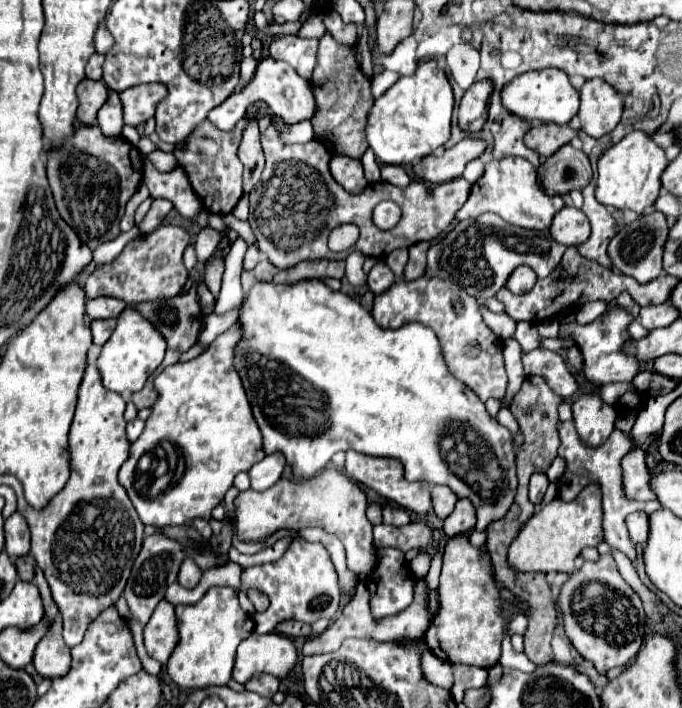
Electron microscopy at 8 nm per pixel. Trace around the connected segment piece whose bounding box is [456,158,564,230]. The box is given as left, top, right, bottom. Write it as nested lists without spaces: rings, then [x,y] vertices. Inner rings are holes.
[[[502,158],[490,160],[484,166],[484,174],[478,182],[474,182],[470,198],[456,214],[458,220],[478,218],[484,212],[494,212],[502,220],[512,222],[514,226],[528,230],[548,230],[552,216],[564,208],[564,200],[560,196],[546,196],[538,184],[536,168],[524,158]]]

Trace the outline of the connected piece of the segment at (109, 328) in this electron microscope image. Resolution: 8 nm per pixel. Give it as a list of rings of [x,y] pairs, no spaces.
[[[94,320],[92,322],[92,342],[96,346],[106,344],[106,340],[112,336],[116,326],[116,320]]]

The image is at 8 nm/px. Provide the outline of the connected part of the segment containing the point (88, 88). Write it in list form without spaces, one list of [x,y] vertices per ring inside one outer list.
[[[84,78],[84,82],[80,82],[78,86],[78,122],[80,124],[96,124],[96,114],[102,108],[102,104],[108,98],[108,88],[102,80],[94,82]]]

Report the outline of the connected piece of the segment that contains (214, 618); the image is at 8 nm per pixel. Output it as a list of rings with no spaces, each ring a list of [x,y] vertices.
[[[214,586],[200,602],[176,606],[176,618],[180,640],[166,666],[170,680],[180,688],[226,686],[232,680],[236,648],[254,630],[254,620],[242,612],[234,590]]]

